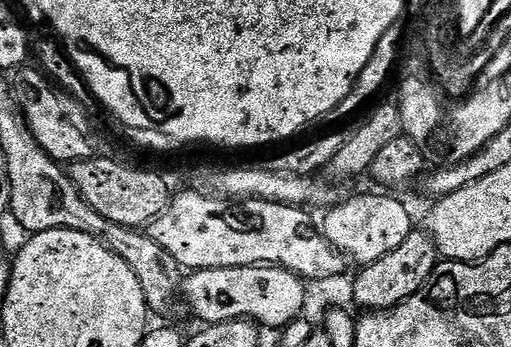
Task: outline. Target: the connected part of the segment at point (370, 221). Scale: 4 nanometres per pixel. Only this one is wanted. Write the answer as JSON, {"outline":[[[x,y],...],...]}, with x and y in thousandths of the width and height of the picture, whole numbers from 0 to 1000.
{"outline":[[[751,559],[759,565],[689,565],[683,576],[667,573],[663,582],[648,591],[630,634],[630,666],[634,680],[652,709],[661,718],[671,738],[681,741],[683,752],[710,767],[724,755],[740,755],[740,744],[750,744],[753,732],[763,732],[763,720],[773,720],[795,686],[795,674],[810,666],[806,622],[798,614],[798,599],[783,576],[773,576],[773,562]]]}

